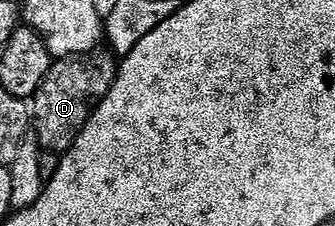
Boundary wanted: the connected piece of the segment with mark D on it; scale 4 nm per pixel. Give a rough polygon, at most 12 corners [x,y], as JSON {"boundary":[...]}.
{"boundary":[[106,48],[51,65],[36,95],[36,137],[76,144],[119,59]]}

